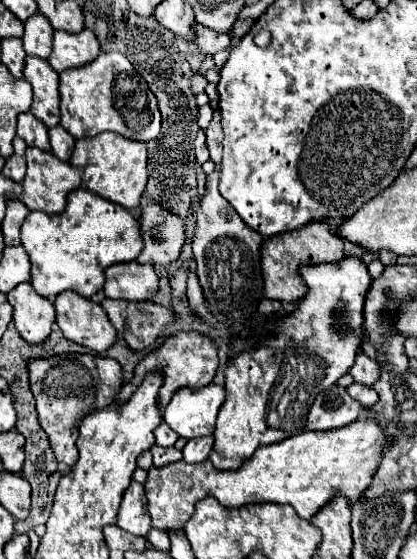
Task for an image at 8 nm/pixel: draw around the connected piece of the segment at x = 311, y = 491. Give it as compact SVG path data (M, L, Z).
M361 409L361 417L345 429L331 429L329 433L303 431L285 441L265 445L235 471L217 471L209 461L195 465L177 461L165 467L151 467L145 481L151 525L163 531L183 529L185 521L193 515L195 503L209 495L221 505L235 509L261 501L287 503L301 519L311 519L335 495L345 495L355 503L361 493L365 493L381 463L385 441L389 441L387 429L381 429L381 425L369 417L369 409Z

